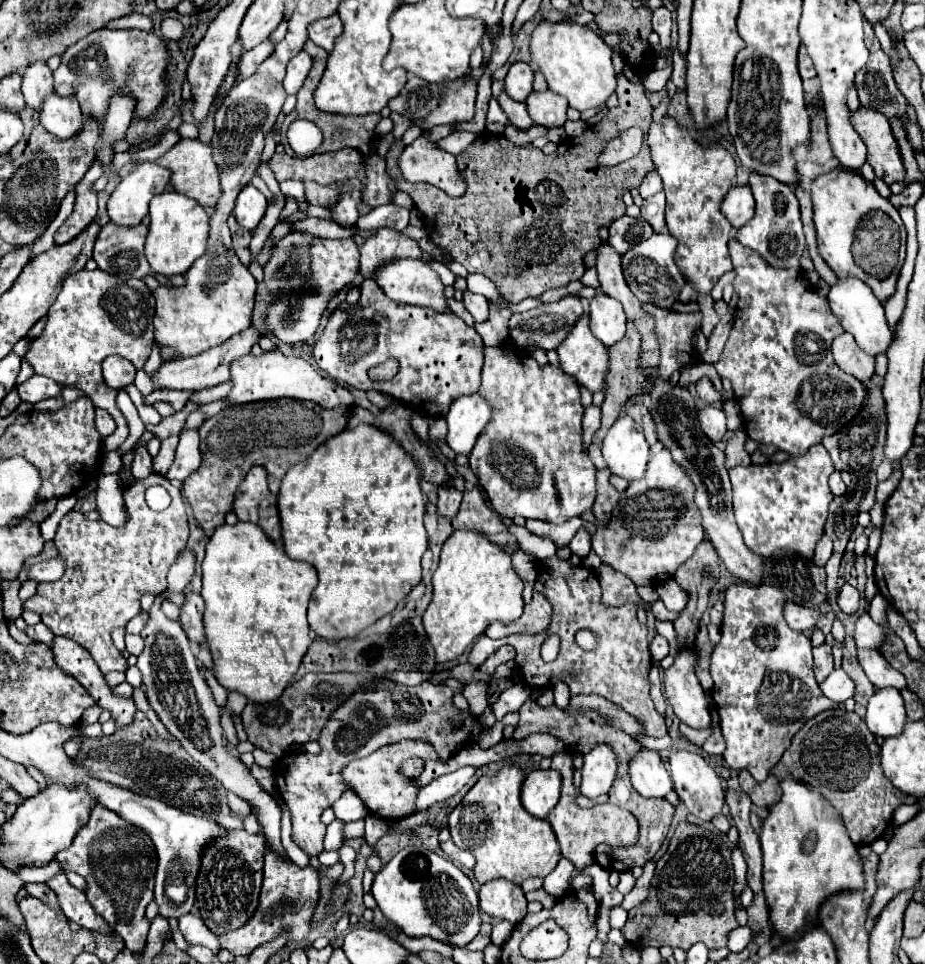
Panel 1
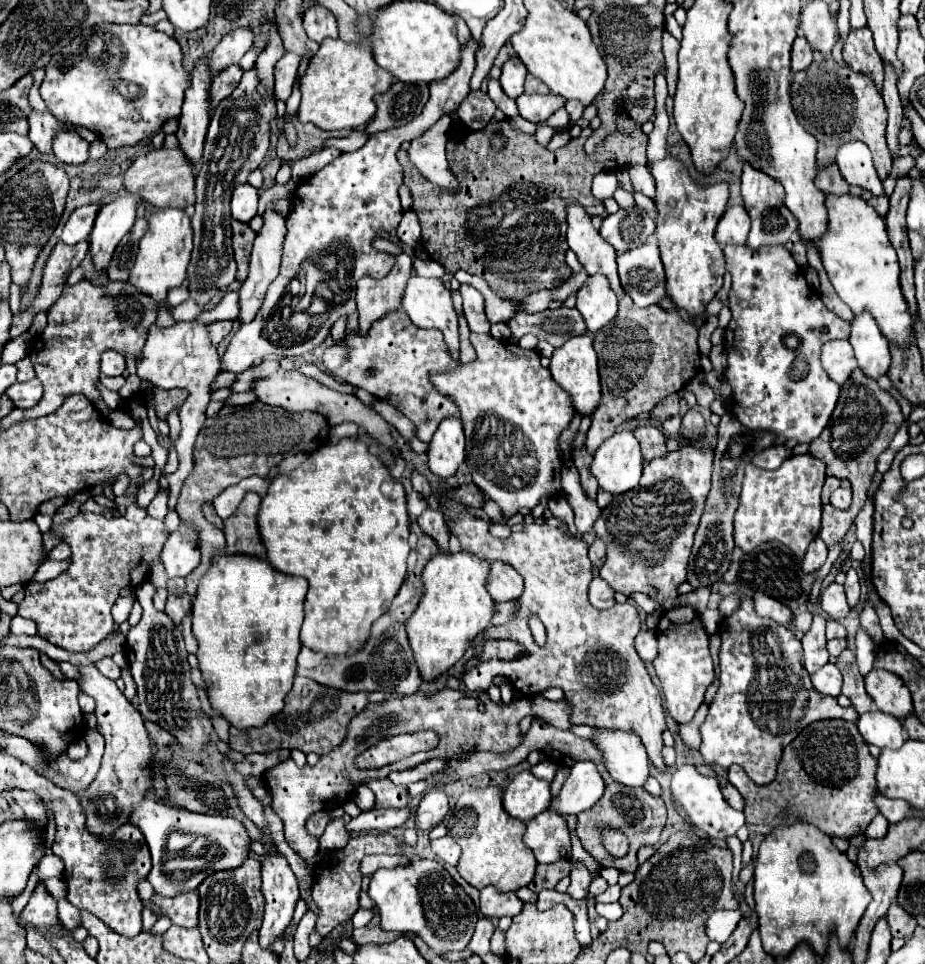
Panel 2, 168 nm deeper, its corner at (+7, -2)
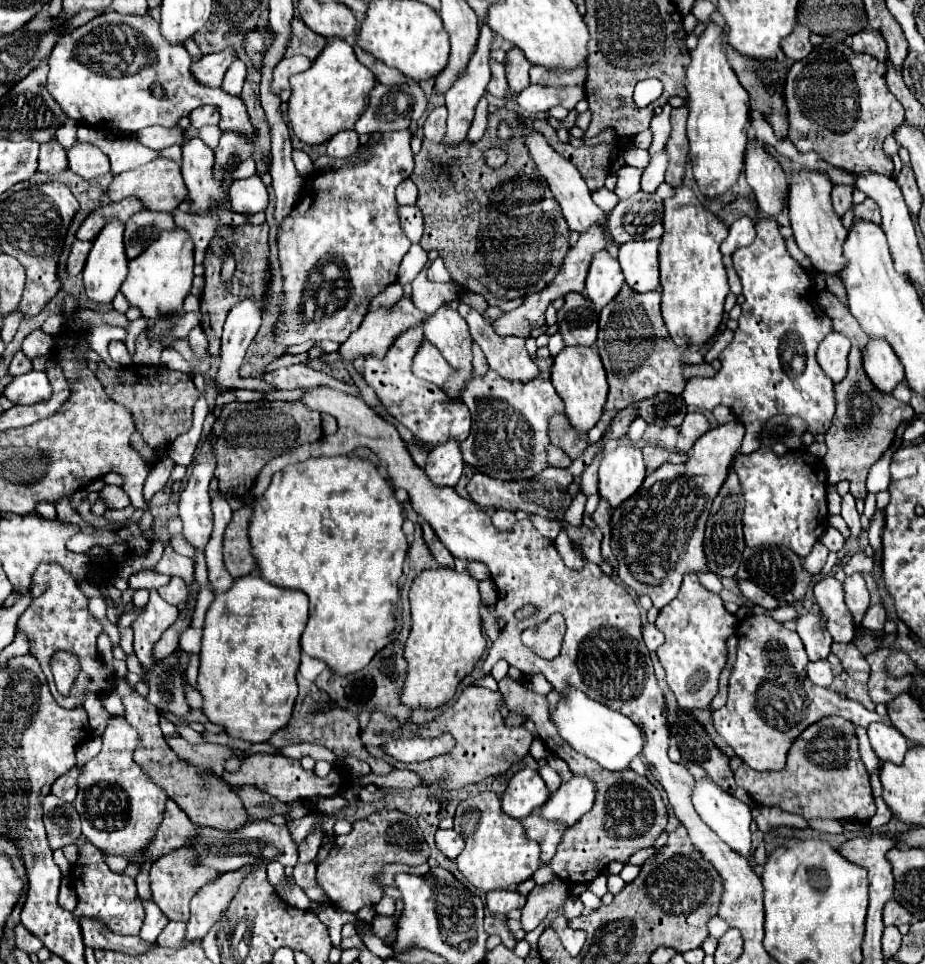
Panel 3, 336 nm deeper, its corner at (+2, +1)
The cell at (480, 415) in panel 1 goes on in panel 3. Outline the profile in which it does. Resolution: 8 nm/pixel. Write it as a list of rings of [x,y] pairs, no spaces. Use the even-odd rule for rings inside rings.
[[[441,443],[429,451],[425,473],[429,475],[429,481],[437,487],[455,487],[461,471],[463,471],[463,457],[459,443]]]

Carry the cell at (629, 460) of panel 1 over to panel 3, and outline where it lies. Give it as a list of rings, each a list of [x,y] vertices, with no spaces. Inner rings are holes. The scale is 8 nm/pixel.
[[[621,441],[617,449],[607,451],[599,467],[599,497],[617,509],[629,499],[645,479],[643,455],[631,443]]]

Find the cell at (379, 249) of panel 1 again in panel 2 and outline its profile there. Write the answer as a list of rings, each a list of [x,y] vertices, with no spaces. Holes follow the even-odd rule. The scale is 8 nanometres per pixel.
[[[408,254],[394,256],[396,262],[384,278],[364,276],[356,284],[356,304],[360,312],[360,332],[368,332],[376,318],[382,318],[388,310],[400,308],[400,298],[406,280],[412,274],[412,258]]]

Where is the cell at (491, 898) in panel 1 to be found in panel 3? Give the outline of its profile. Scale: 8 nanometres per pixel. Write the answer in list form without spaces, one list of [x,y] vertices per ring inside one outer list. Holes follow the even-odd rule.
[[[491,891],[487,893],[487,907],[493,915],[507,915],[513,909],[523,909],[525,897],[517,891]]]

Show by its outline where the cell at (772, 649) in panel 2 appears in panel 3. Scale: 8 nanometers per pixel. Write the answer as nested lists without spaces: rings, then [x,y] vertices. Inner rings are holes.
[[[749,615],[739,623],[737,637],[739,647],[729,679],[729,699],[713,713],[713,721],[719,735],[751,769],[781,771],[793,741],[823,717],[839,715],[865,729],[875,721],[893,725],[887,715],[879,717],[857,701],[841,699],[835,691],[813,685],[805,675],[809,659],[799,635],[787,631],[779,621],[767,615]]]

